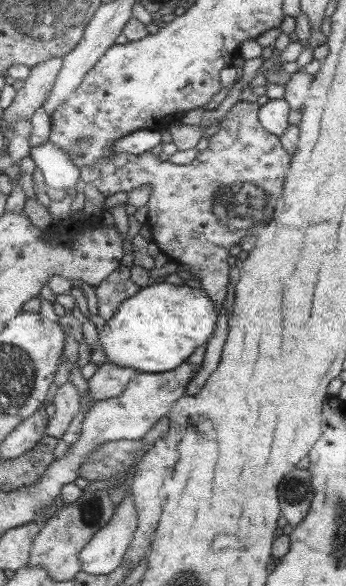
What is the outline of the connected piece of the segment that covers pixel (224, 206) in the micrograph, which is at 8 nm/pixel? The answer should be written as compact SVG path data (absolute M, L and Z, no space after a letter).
M239 101L233 105L231 111L220 121L219 131L209 138L209 147L200 152L190 165L161 161L150 152L141 155L118 153L100 160L91 168L86 166L79 171L79 179L91 183L105 198L114 193L129 193L148 186L151 196L146 205L149 208L147 224L154 235L153 241L167 258L191 265L191 271L197 275L202 289L207 290L215 305L219 305L219 311L223 307L229 285L229 251L245 235L258 237L274 219L278 200L286 192L286 173L293 160L282 146L281 139L262 126L261 119L258 118L260 109L257 101Z

